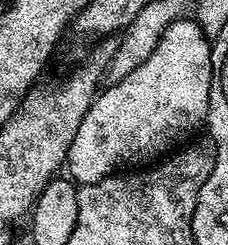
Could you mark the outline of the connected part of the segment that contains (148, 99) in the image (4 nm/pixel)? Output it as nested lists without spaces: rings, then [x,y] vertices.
[[[187,17],[170,24],[170,28],[166,28],[166,32],[158,40],[154,52],[150,52],[150,56],[146,56],[146,60],[138,64],[138,68],[134,68],[130,76],[120,82],[111,83],[107,87],[108,91],[105,89],[97,93],[78,128],[78,136],[74,136],[74,144],[70,144],[66,170],[72,181],[80,186],[94,184],[111,174],[123,171],[125,167],[136,168],[141,164],[163,159],[169,151],[185,141],[183,138],[191,130],[196,130],[199,126],[201,129],[205,125],[211,83],[212,42],[202,32],[199,22]]]

